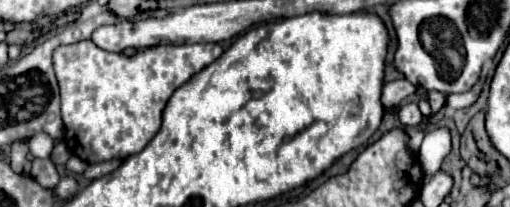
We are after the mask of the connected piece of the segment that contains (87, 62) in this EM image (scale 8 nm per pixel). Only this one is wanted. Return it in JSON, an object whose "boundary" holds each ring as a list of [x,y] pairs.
{"boundary":[[[92,40],[60,46],[54,50],[54,70],[58,78],[61,100],[61,116],[64,118],[64,138],[72,154],[82,158],[88,164],[104,162],[112,158],[126,158],[142,152],[142,148],[156,136],[158,128],[162,128],[162,112],[174,94],[184,82],[196,76],[198,70],[210,66],[223,48],[218,43],[195,43],[190,46],[156,46],[138,52],[136,56],[122,56],[100,50]]]}

